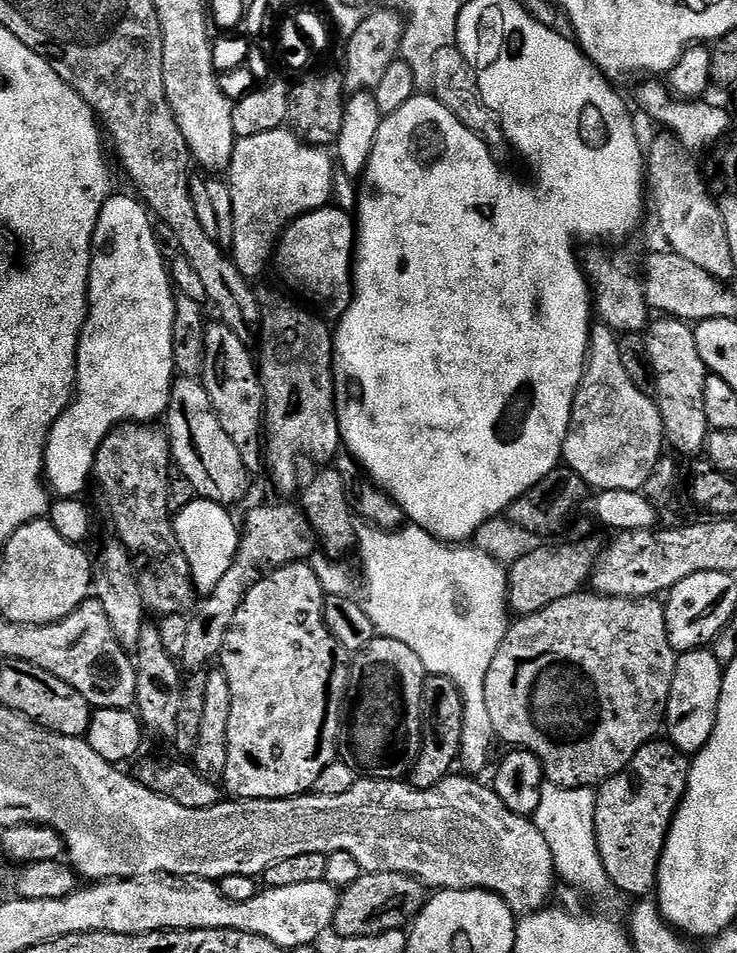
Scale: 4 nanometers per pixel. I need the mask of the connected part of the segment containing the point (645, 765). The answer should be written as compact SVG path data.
M657 738L650 744L644 744L638 750L638 754L634 754L634 758L627 764L621 772L614 774L603 784L599 785L596 792L596 841L598 842L598 854L602 866L606 870L611 887L621 888L628 896L640 896L636 898L648 898L653 895L656 887L656 871L660 869L660 855L664 853L664 843L668 837L668 827L672 824L672 818L676 815L676 808L680 804L680 800L684 796L684 791L688 789L688 770L690 760L685 753L681 752L675 744L665 742L663 739Z

